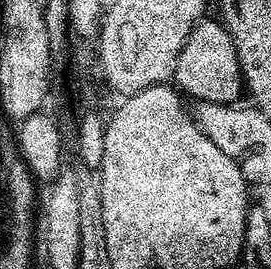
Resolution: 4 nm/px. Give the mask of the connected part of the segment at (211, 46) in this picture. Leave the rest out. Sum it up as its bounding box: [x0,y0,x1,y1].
[173,16,245,104]

